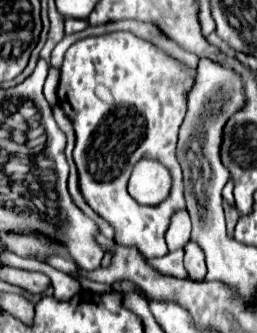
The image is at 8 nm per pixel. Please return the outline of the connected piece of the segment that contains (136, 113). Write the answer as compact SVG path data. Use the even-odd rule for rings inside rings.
M110 32L104 36L84 38L72 44L66 52L62 64L62 78L58 86L58 102L66 116L72 120L76 132L76 146L74 146L74 162L78 168L80 192L88 206L102 216L114 228L114 240L120 246L137 248L147 259L162 257L168 253L164 234L170 224L170 216L176 210L184 208L184 184L182 184L182 170L176 160L174 148L178 140L178 128L186 114L186 96L194 84L194 70L184 68L170 56L166 56L156 46L136 38L130 32ZM138 160L158 160L162 162L172 174L172 190L170 196L158 206L144 206L138 204L128 194L128 180L132 168Z

